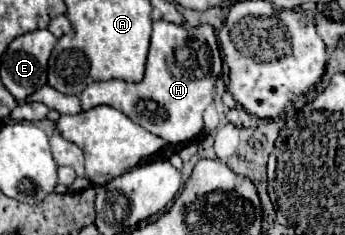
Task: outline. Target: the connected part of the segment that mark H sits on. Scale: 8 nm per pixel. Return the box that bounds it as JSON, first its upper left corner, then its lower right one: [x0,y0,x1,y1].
[81,20,221,144]

